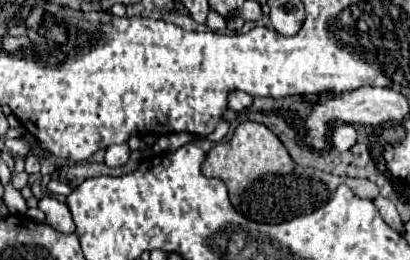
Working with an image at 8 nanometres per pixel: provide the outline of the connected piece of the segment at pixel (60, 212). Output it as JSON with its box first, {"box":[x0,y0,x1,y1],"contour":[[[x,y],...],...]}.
{"box":[38,196,74,234],"contour":[[[44,196],[38,202],[38,208],[46,214],[46,224],[48,226],[52,226],[54,230],[58,230],[62,234],[72,234],[74,232],[74,222],[72,222],[72,216],[70,216],[70,210],[68,210],[66,204]]]}

